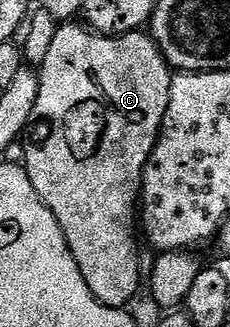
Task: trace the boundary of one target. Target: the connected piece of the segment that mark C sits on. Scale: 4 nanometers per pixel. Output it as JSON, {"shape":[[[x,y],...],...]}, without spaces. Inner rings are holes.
{"shape":[[[79,24],[59,25],[56,37],[48,48],[48,56],[44,56],[41,67],[38,70],[40,80],[40,96],[36,96],[36,108],[32,108],[28,138],[31,142],[25,143],[26,160],[25,167],[28,172],[28,180],[32,180],[32,188],[40,196],[40,200],[56,216],[60,228],[64,232],[64,240],[68,240],[68,248],[78,265],[80,276],[84,276],[84,284],[92,292],[94,299],[113,310],[129,307],[129,302],[138,294],[138,285],[143,285],[144,277],[138,266],[140,247],[134,239],[134,226],[136,230],[136,211],[140,206],[140,191],[142,189],[142,173],[146,171],[148,160],[152,156],[152,148],[158,139],[158,133],[164,120],[164,112],[168,112],[168,100],[170,99],[170,79],[172,67],[166,62],[160,48],[154,43],[153,37],[146,32],[132,34],[95,34],[85,25]]]}

